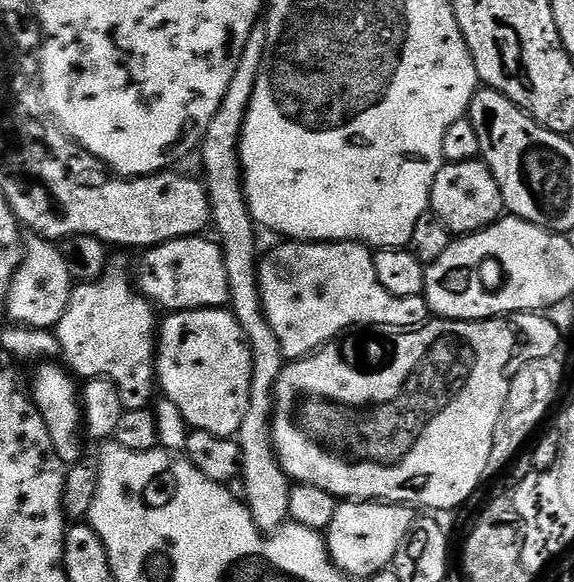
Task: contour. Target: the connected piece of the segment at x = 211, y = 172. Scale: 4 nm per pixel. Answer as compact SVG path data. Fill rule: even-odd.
M255 26L252 34L248 34L248 42L244 42L244 50L236 66L236 74L232 74L232 82L228 82L228 94L224 94L224 102L220 102L220 110L212 114L212 122L208 122L208 130L200 145L202 168L206 171L204 187L210 203L210 218L213 227L215 229L218 227L216 240L222 246L224 266L228 270L228 290L230 291L228 308L234 313L240 330L246 336L246 344L250 348L252 390L248 398L248 410L244 414L244 422L240 422L236 439L242 455L240 479L244 486L244 503L249 508L258 531L263 534L278 531L290 520L292 487L290 477L280 466L278 455L274 453L274 439L270 433L270 418L274 414L274 383L282 373L284 357L278 339L262 309L262 299L258 289L260 251L258 252L257 234L259 233L256 231L256 225L246 201L246 190L242 187L240 155L242 127L250 109L252 94L256 90L267 42L268 34L265 27Z

